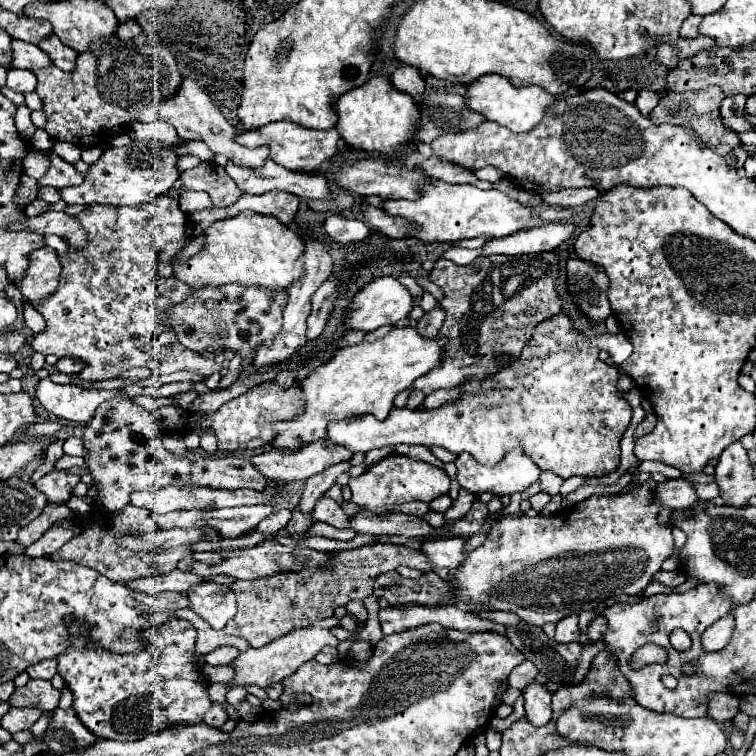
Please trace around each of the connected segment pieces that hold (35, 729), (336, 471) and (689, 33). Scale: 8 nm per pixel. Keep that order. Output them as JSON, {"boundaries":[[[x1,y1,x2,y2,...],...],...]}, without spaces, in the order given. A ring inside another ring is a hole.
{"boundaries":[[[44,713,32,727,30,727,30,731,40,739,42,735,44,735,44,731,48,729,48,725,50,725,50,719,52,719,52,713]],[[342,461,342,463,336,463,336,465,328,467,328,469,324,469,324,471,318,473,318,475,310,477,310,479,306,481,306,489,304,489,304,493,302,493,302,499,300,499,300,505,298,505,298,507,300,507,302,511,306,511,306,513,312,513,316,499,336,483,336,477,338,477,340,473,350,471,350,467,352,467,350,461]],[[688,15,682,23,682,29,680,29,680,37,686,37,686,39,696,39,700,35,698,31,698,25,700,25,702,17,698,15]]]}

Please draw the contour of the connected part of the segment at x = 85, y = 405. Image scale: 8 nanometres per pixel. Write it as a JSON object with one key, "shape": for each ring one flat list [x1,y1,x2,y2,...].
{"shape":[[42,379,36,387,36,399,44,405,44,409,54,413,56,417,78,423,88,423,94,417,96,409,114,397,134,399,122,391,82,389,78,385,58,385,50,379]]}

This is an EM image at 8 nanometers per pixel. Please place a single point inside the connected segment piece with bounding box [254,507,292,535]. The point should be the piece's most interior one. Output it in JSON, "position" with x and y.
{"position":[278,521]}

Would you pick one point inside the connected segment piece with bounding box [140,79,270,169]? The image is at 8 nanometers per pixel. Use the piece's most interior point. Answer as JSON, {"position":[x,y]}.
{"position":[192,114]}

